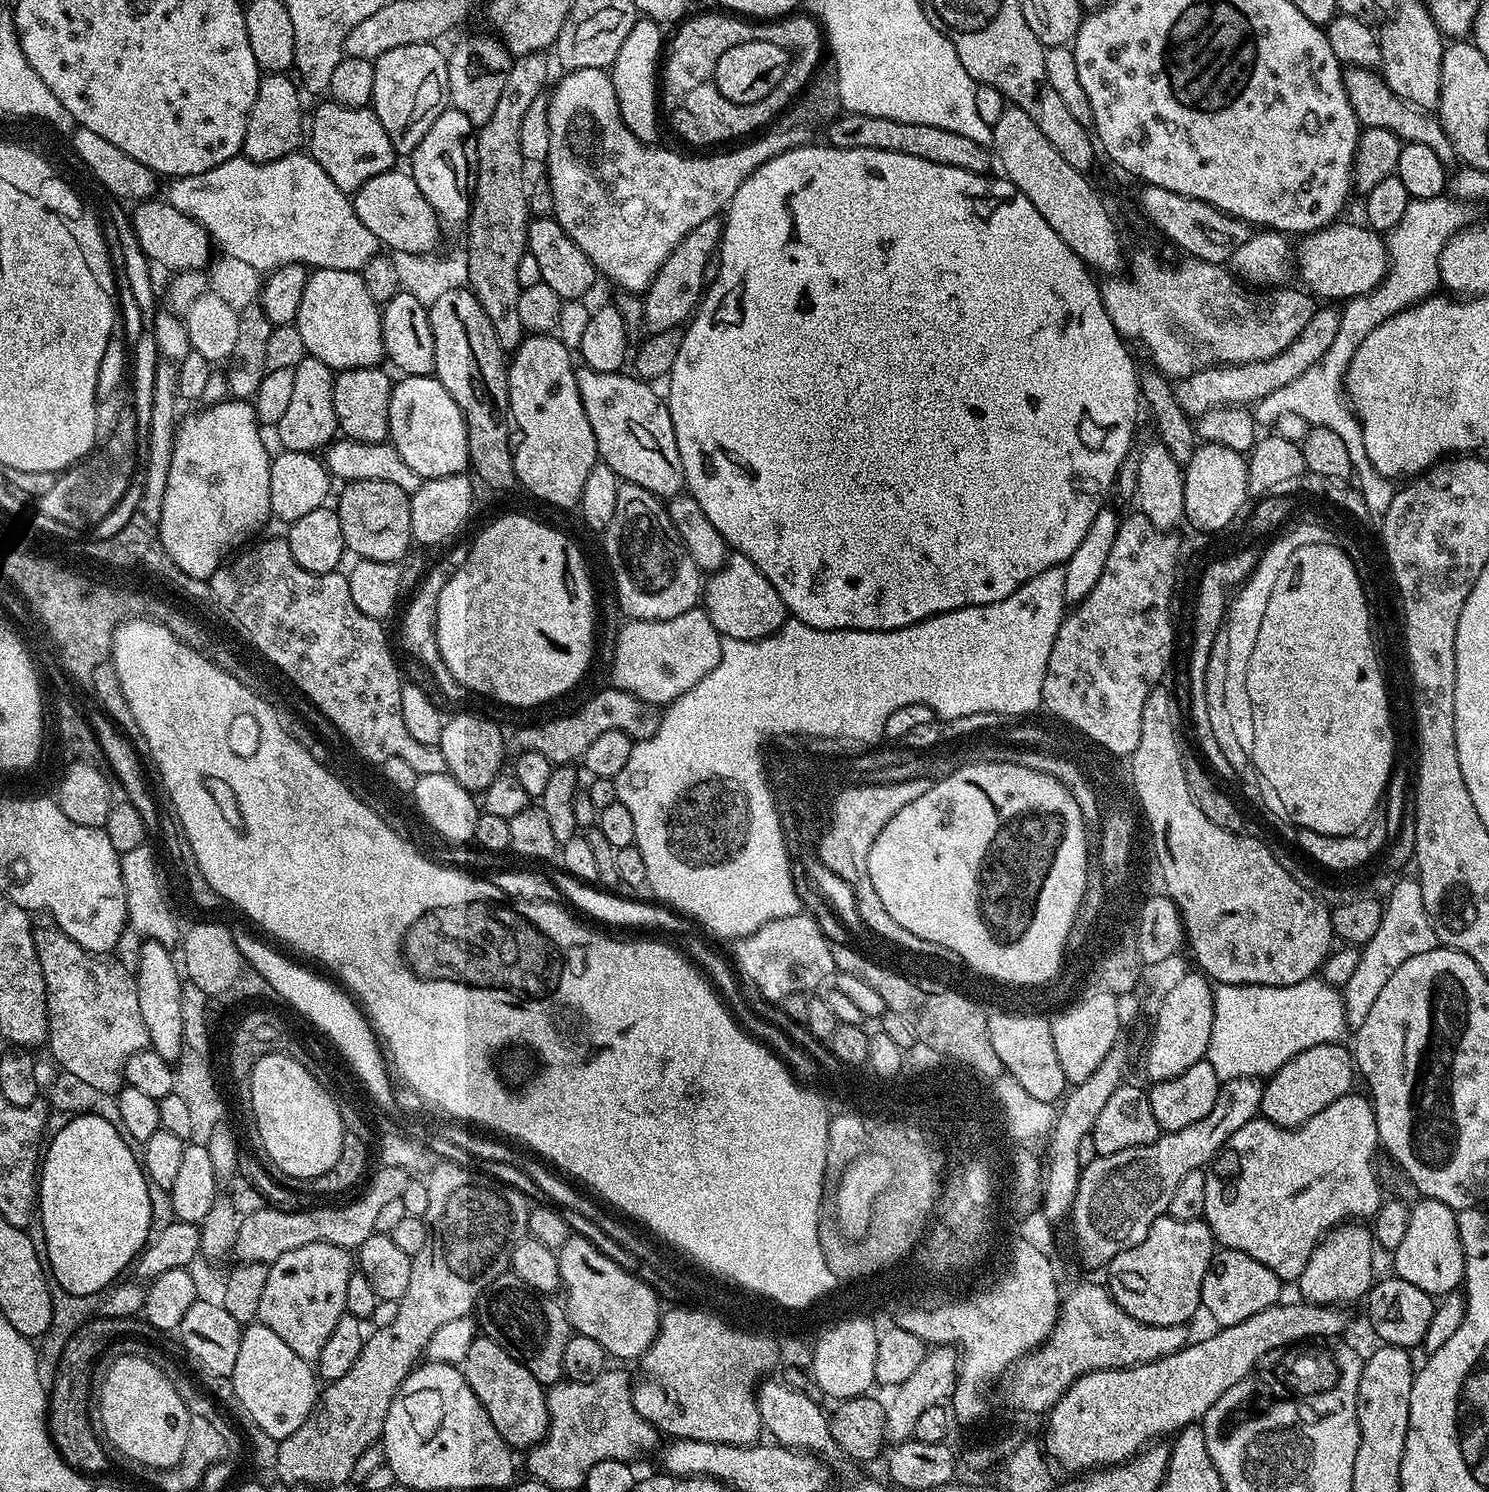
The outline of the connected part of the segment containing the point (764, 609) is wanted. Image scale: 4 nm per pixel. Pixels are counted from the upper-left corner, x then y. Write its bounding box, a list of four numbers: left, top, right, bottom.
[702,552,790,640]

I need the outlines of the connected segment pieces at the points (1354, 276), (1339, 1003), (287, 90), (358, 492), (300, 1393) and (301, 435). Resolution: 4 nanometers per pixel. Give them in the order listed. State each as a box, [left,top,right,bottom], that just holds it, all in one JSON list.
[[1294,222,1388,302],[1206,979,1346,1081],[243,74,306,164],[334,480,414,564],[231,1322,318,1442],[274,355,338,453]]

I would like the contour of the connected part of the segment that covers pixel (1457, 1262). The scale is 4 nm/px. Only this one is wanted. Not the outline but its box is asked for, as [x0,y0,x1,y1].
[1394,1198,1464,1298]

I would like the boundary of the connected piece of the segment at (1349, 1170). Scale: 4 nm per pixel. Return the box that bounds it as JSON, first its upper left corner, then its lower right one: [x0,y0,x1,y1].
[1203,1095,1382,1282]

